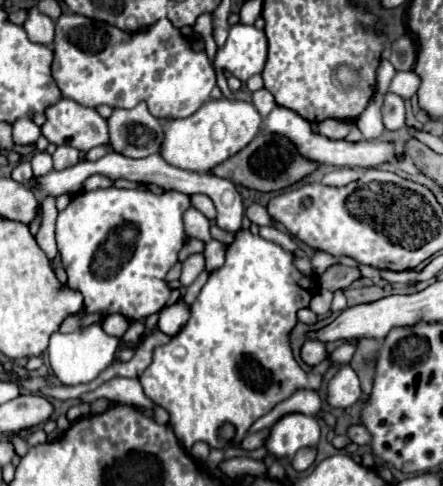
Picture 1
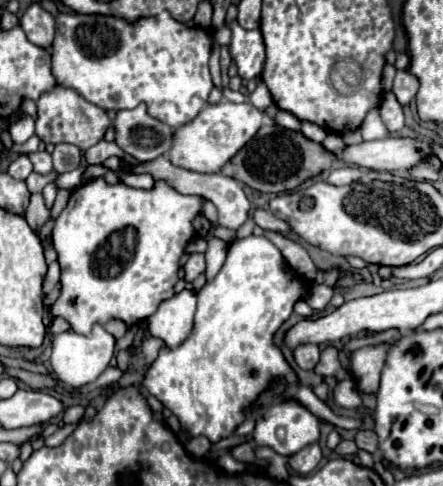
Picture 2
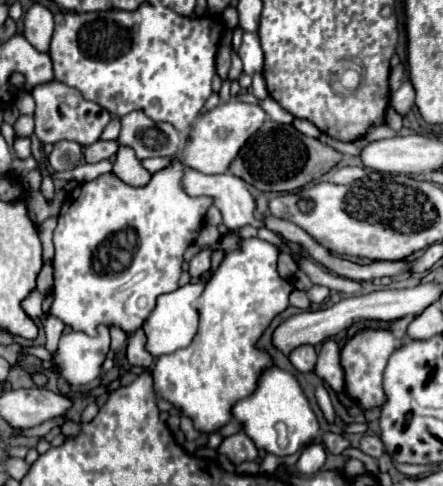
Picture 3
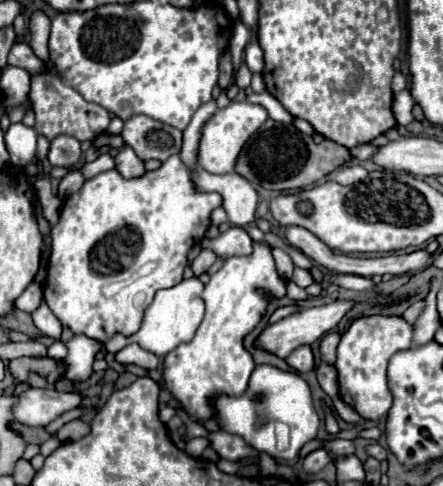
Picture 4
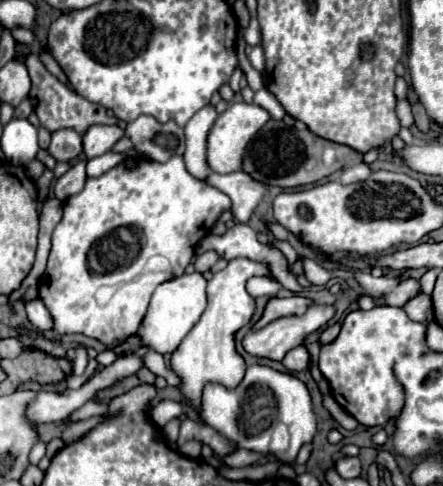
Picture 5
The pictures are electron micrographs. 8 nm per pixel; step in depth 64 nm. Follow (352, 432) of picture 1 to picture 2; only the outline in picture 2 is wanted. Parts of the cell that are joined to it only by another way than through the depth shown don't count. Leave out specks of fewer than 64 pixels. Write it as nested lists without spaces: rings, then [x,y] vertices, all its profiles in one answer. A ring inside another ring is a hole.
[[[358,430],[356,436],[354,436],[354,442],[358,448],[374,454],[376,452],[376,446],[378,446],[378,440],[376,440],[376,434],[372,430]]]

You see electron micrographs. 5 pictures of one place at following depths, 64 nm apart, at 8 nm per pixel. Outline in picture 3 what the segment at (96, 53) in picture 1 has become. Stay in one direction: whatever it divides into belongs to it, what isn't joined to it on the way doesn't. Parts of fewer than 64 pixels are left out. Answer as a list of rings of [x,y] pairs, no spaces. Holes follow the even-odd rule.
[[[142,4],[136,12],[58,12],[54,20],[56,28],[50,44],[54,78],[80,90],[84,100],[100,104],[110,114],[124,116],[134,110],[144,110],[148,118],[168,122],[176,130],[184,132],[194,124],[204,102],[212,94],[210,80],[214,76],[214,58],[218,40],[224,34],[224,26],[216,16],[184,18],[166,6]]]

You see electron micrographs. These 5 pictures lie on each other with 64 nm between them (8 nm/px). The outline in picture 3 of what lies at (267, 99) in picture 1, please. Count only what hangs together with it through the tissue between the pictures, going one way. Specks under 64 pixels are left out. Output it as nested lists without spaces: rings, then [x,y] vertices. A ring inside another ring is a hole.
[[[256,74],[256,76],[252,76],[252,78],[254,78],[252,94],[256,96],[256,100],[264,100],[264,98],[268,98],[268,90],[266,90],[266,82],[264,82],[262,74]]]

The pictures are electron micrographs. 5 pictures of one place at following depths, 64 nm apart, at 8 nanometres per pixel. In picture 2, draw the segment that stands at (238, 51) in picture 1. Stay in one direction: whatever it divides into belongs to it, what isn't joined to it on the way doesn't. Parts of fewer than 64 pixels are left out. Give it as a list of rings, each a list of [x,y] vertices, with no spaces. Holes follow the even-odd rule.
[[[237,20],[229,24],[232,29],[232,40],[228,52],[232,62],[236,62],[238,76],[250,80],[258,76],[264,68],[264,40],[260,30],[244,30]]]

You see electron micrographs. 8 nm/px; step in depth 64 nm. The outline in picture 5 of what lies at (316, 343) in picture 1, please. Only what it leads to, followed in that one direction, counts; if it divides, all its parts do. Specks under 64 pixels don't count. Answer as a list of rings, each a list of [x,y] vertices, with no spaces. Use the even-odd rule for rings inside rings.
[[[298,346],[294,350],[290,350],[282,364],[290,370],[290,372],[300,372],[300,370],[308,370],[308,364],[310,364],[310,354],[306,350],[306,346]]]

